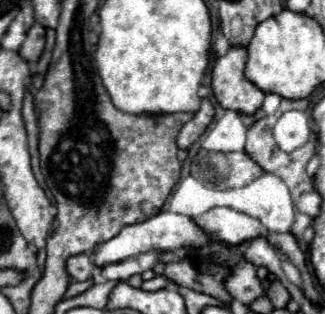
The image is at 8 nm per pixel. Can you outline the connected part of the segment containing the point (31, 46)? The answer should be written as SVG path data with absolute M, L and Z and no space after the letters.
M34 23L34 25L28 29L26 41L24 41L24 43L20 45L20 49L18 49L20 57L24 57L24 61L28 61L28 63L38 61L42 49L44 49L44 33L46 33L46 29L44 29L42 25L38 25L38 23Z

